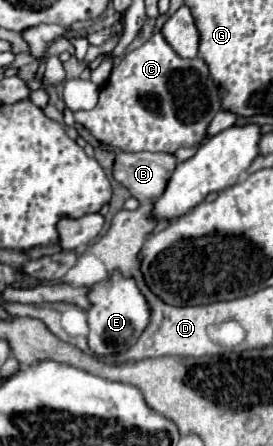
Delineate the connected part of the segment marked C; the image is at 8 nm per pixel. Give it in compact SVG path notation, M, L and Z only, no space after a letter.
M155 32L141 48L125 54L111 72L107 84L101 88L99 102L91 110L75 112L75 122L85 126L97 140L117 146L121 152L177 152L179 148L197 146L207 138L207 126L221 110L221 96L217 84L209 76L209 68L201 58L185 60L173 52L161 32Z

